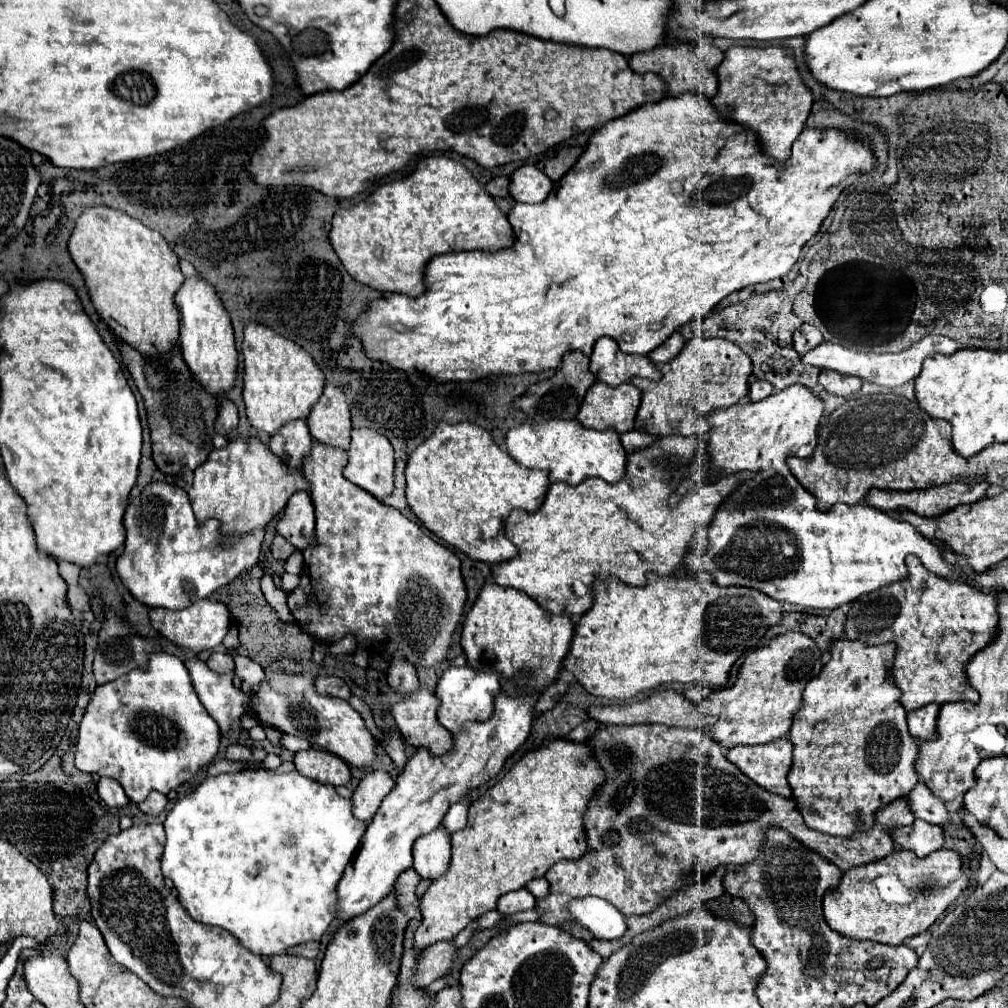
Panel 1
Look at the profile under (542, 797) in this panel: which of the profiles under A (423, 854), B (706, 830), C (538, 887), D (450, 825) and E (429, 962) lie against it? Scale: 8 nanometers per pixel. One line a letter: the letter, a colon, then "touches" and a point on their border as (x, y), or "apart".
A: touches (449, 860)
B: touches (586, 810)
C: touches (532, 879)
D: touches (466, 822)
E: touches (436, 942)

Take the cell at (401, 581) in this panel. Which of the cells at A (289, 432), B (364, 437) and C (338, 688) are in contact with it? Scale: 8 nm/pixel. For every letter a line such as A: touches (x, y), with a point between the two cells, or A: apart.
A: touches (307, 456)
B: touches (357, 484)
C: apart

